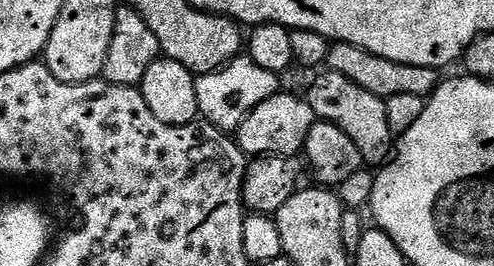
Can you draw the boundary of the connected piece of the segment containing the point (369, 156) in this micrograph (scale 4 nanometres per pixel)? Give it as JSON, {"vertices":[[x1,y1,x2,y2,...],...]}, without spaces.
{"vertices":[[331,71,320,74,321,77,309,87,308,93,306,92,306,100,310,103,314,115,319,120,329,121,334,127,346,131,346,136,354,143,354,147,358,147,365,162,383,162,394,149,394,134,386,120,385,98,366,91,366,87,358,87,358,83,350,83,346,75]]}

